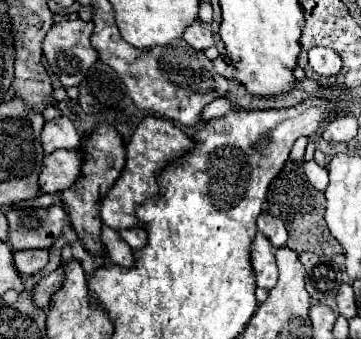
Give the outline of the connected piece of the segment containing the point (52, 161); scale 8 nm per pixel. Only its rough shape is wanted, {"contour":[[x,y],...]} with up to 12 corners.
{"contour":[[80,150],[46,154],[42,192],[62,192],[80,178]]}

